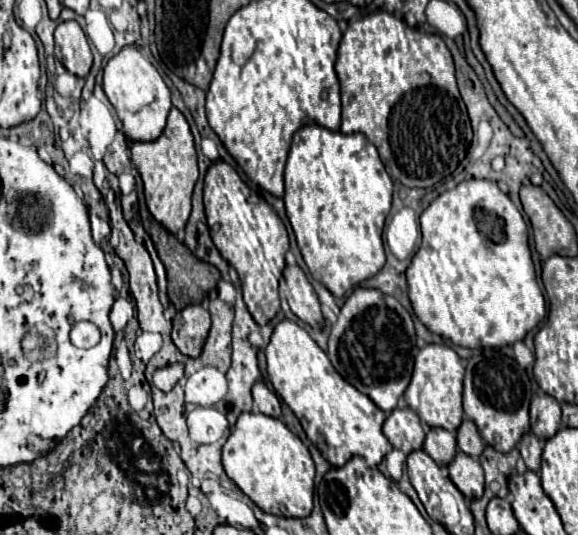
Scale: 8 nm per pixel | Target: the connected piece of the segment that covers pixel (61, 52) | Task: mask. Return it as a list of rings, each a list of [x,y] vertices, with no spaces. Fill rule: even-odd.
[[[68,20],[60,22],[56,28],[56,58],[62,66],[78,78],[86,78],[92,68],[92,52],[86,40],[86,34],[78,26],[78,22]]]

